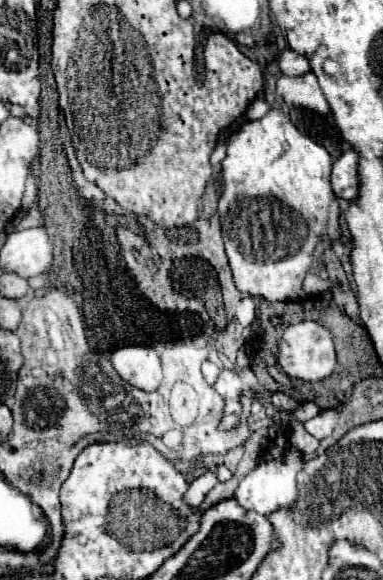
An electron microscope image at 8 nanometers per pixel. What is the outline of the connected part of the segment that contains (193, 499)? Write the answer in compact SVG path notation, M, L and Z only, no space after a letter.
M206 472L204 476L196 478L196 480L190 484L190 488L186 490L186 494L184 494L182 500L186 502L186 506L198 508L198 506L202 504L204 496L206 496L216 484L218 484L218 482L216 482L216 474L214 474L214 472Z

